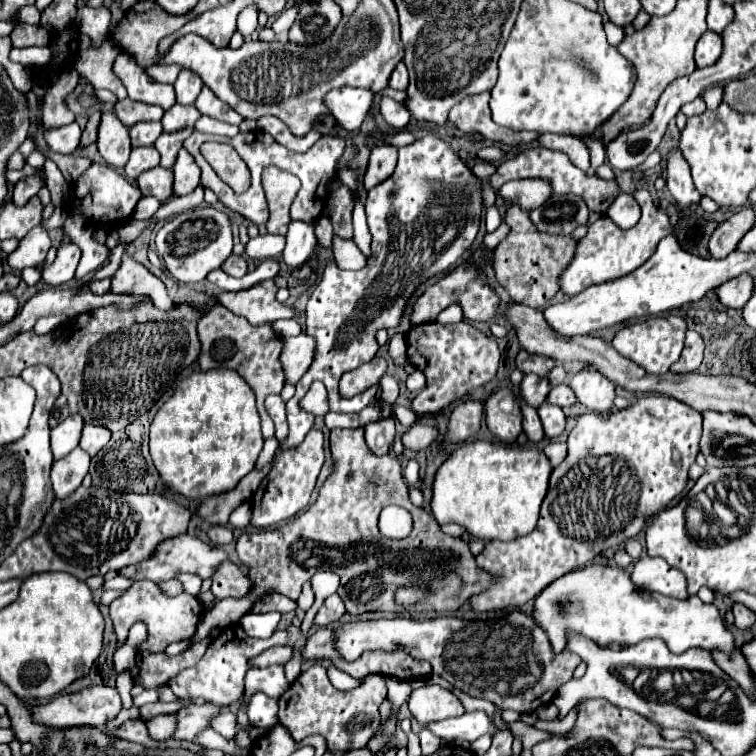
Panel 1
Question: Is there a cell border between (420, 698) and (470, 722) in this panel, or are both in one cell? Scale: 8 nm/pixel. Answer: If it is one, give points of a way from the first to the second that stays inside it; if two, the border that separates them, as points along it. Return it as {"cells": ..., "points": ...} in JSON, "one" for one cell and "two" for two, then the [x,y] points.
{"cells":"two","points":[[428,726],[431,723],[452,719],[453,717],[460,717],[461,715],[464,715],[466,713]]}

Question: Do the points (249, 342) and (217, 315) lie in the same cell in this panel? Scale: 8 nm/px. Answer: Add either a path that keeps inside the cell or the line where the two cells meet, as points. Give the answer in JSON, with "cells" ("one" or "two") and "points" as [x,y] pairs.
{"cells":"one","points":[[248,342]]}

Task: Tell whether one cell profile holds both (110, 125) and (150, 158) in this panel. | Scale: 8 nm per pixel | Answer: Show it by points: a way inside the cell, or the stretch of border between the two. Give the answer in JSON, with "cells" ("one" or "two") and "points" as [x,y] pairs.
{"cells":"two","points":[[123,171],[125,165],[127,164],[127,161],[129,161],[132,148]]}

